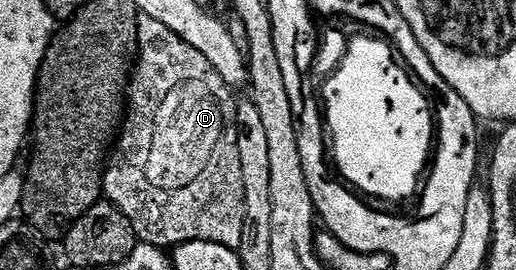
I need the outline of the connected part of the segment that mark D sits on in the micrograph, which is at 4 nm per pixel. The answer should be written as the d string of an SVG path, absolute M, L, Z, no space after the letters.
M141 17L138 24L138 40L140 41L138 57L134 62L130 89L126 95L126 117L104 171L104 194L107 201L117 206L128 217L141 243L161 248L175 248L183 242L210 242L216 248L239 251L244 231L244 189L242 188L242 160L238 160L237 99L232 98L233 87L224 83L222 76L218 76L210 60L206 60L206 56L202 56L198 48L186 44L186 40L170 32L166 24L158 24L158 20Z

